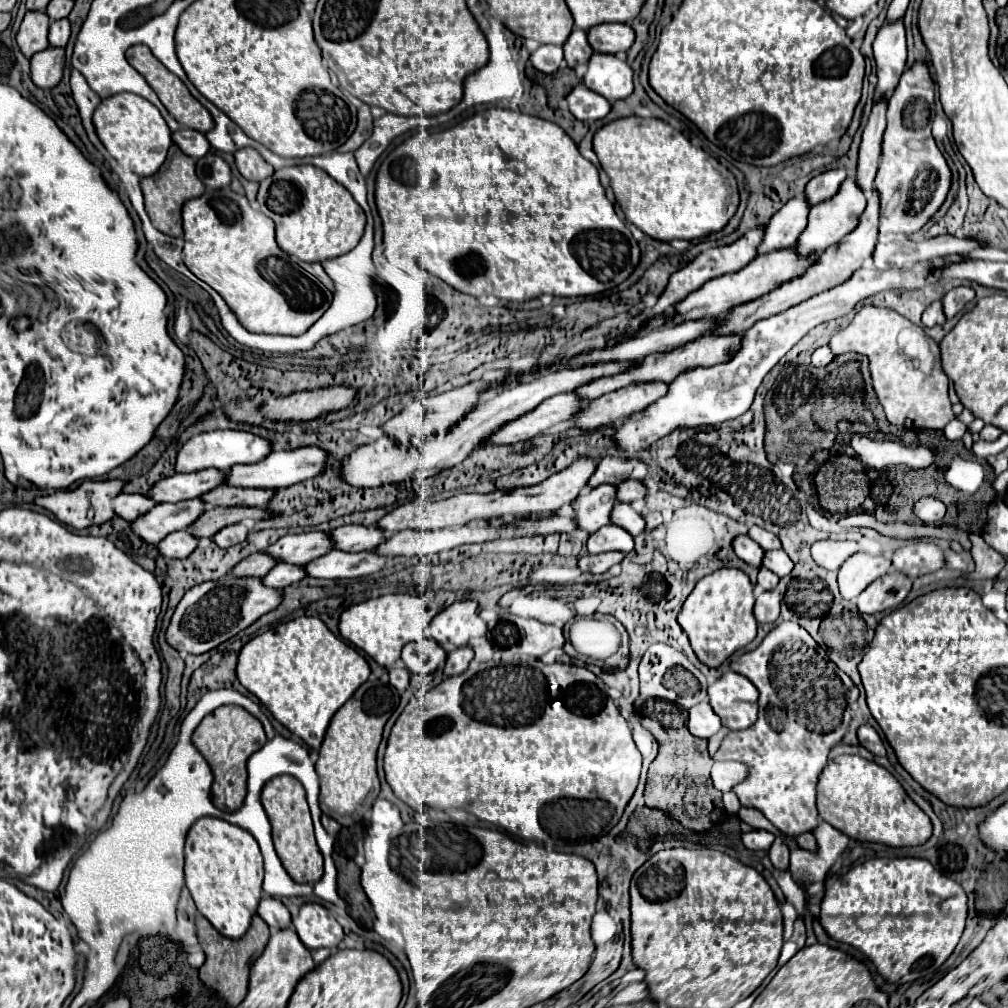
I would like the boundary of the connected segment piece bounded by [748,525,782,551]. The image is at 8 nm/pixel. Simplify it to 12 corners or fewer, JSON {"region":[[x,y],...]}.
{"region":[[752,525],[748,535],[764,551],[780,549],[780,539]]}

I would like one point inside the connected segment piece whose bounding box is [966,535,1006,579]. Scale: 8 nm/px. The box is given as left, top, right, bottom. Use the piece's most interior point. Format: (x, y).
(989, 563)

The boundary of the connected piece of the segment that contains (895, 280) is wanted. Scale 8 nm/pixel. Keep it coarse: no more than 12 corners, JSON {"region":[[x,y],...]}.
{"region":[[950,259],[858,269],[746,331],[732,361],[678,375],[624,423],[620,451],[740,417],[816,325],[882,291],[922,289]]}

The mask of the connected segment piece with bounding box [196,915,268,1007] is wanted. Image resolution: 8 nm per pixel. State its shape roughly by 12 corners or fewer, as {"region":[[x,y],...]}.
{"region":[[196,915],[206,953],[200,981],[238,1007],[248,971],[268,941],[254,915],[242,939],[232,941]]}

